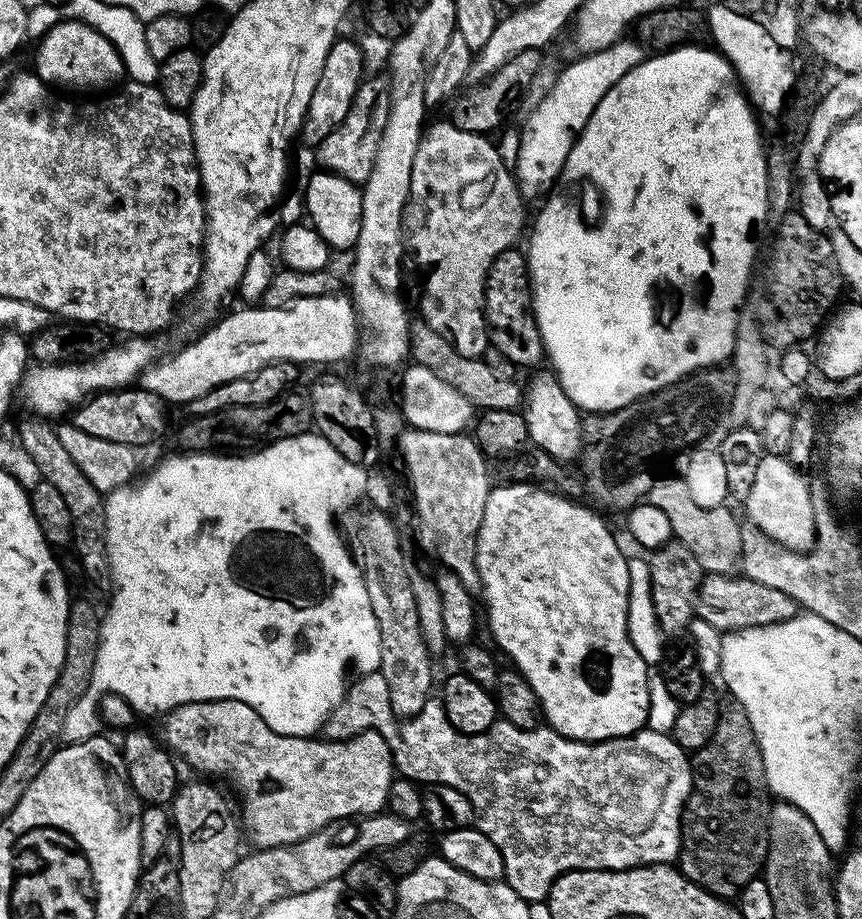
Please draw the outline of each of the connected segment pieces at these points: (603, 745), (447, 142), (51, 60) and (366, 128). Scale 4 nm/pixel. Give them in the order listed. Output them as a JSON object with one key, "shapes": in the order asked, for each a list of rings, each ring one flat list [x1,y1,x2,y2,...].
{"shapes":[[[429,698,424,709,420,711,420,715,404,723,401,723,393,712,389,714,388,720,384,720,383,727,380,727,380,720,372,720,371,731,380,734,384,741,388,743,389,748,392,749,393,765,397,760,400,760,400,763,395,765,394,768,401,777,423,782,428,786,438,784,452,786,454,790,462,790,462,794,466,794,466,798,470,798,470,802,474,806,474,814,476,815,474,821,475,827,501,852,501,857,504,859,503,879,514,890,514,894,518,894,518,898,529,902,547,901,552,883,563,872,573,872,574,870,610,870,611,872,621,872,627,868,643,868,653,864,671,865,675,856,678,854,681,855,680,830,682,827,682,817,686,811,686,805,689,803,688,795,693,795,694,792,692,786,692,761,689,753,680,748,672,740,668,732,641,730,635,732,632,736,620,736,617,740,585,742,582,740,569,740,568,737,563,736,561,732,556,731,551,726,538,727,538,734,534,738,552,738,552,754,548,756,548,762,552,766,552,782,554,782,552,786,558,788,562,796,536,796,536,784,528,784,528,790,526,792,530,792,530,796,524,796,524,790,522,788,514,788,512,784,502,784,502,780,500,780,500,778,508,778,508,780,522,780,522,778,526,778,528,782,530,780,536,780,536,772,532,772,530,766,522,764,522,752,524,750,520,746,508,746,508,756,504,756,504,764,498,764,498,762,502,762,502,758,498,758,498,742,492,738,490,733,487,731,477,736,466,736,462,732,457,732,456,728,446,718,443,703,439,699]],[[444,122,436,129,429,131,420,137,420,145,418,146,418,154,414,154,414,170,410,176,410,194,408,201,404,207,404,239,406,241,407,251,410,256,420,263,420,268,424,271,424,301,421,302,420,308,422,318,432,327,442,338,452,344,454,350,458,350,458,354,462,354,468,359,477,359,481,354,487,352,490,348,488,342,488,323,484,321,482,315,484,311,484,283,488,277,490,266,494,262,494,258,498,258,498,254,502,254,507,248,513,247,517,243,516,239,520,236,520,231,524,228,524,204,525,197,520,194,520,186,516,183,516,178,511,167,504,165,504,160,500,157,500,152,491,144,487,135,478,136,458,130,458,126,454,126,451,122]],[[62,20,55,24,50,31,45,32,39,39,39,44,32,66,35,75,45,84,58,88,72,94,94,94,96,90,102,90,114,85,120,78,125,77,124,63,121,56,117,53,114,45,98,34,90,25,82,23,80,20]],[[383,75,365,79,361,83,358,94,354,94,354,102,342,126,326,138,314,150,314,156,321,169,340,176,357,186,364,185,370,178,370,170,374,170,374,162,378,158,378,146,382,142,382,134,386,130,386,122,390,118,392,90,389,81]]]}

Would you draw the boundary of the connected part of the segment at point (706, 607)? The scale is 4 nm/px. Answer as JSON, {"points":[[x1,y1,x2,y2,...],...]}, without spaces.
{"points":[[705,575,695,602,695,615,699,619,710,622,722,634,741,632,747,628,770,626,778,622,786,622,798,615,798,605,790,594,782,594,782,590,774,590,770,586,762,586,747,578,735,580,735,575]]}

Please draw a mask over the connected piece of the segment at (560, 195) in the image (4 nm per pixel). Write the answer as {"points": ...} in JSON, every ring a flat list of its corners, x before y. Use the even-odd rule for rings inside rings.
{"points":[[681,46,671,50,661,51,659,54,649,55,641,60,638,66,634,66,622,77,622,79,608,91,598,102,594,114,590,114,590,122,580,131,576,137,574,146,566,158,566,162,560,171,559,183,547,193,544,205,540,208,540,213,536,216,536,225,532,228,532,237,528,240,526,255,528,258,528,271,532,277,532,309,536,311,536,324,540,328,540,337,544,339,544,350,551,367,556,376,562,382,568,397,576,403,577,408,587,410,589,413,597,412,617,412,620,408,627,408,636,400,642,400,646,396,651,396,658,392,663,392,691,377,701,370,712,370,715,364,720,364,729,359,732,349,736,346,736,326,738,323,738,313,741,311,740,303,744,300,744,291,748,288,748,275,752,272,752,259,756,256,756,244,752,241,752,235,756,232,756,227,763,225,767,218,767,162,765,160,765,145,760,145,760,128,756,125,758,121,757,113,751,104,748,103,747,96,744,95,732,65,720,55,719,51,708,48,696,48,700,46]]}

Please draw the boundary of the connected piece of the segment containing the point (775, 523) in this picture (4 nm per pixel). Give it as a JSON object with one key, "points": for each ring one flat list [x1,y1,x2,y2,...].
{"points":[[765,456,758,464,758,478,750,486,750,494,742,502,752,519,752,528,775,544,797,552,810,552,816,546,813,491,800,477,801,471,782,456]]}

